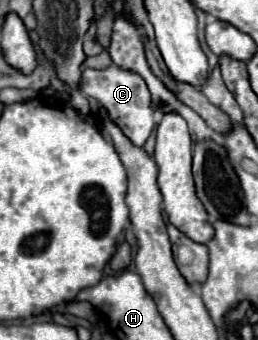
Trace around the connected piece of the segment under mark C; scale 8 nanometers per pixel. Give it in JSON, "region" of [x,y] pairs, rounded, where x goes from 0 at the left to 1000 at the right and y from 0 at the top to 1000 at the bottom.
{"region":[[[422,191],[415,203],[329,203],[314,232],[314,274],[376,291],[384,309],[415,321],[422,344],[469,374],[469,385],[523,426],[554,432],[601,374],[601,356],[585,321],[585,274],[570,268],[570,244],[554,244],[547,221],[523,221],[523,209],[477,209],[477,197],[446,191]]]}

